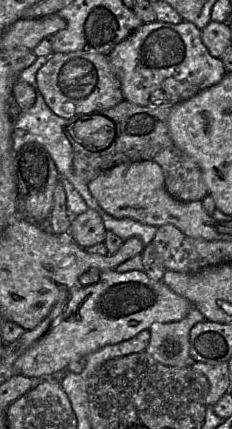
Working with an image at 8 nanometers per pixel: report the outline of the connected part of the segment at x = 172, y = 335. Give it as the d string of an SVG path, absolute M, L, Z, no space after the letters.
M192 307L180 321L152 324L149 328L149 344L145 351L166 366L182 367L191 364L190 330L202 321L205 321L204 315Z

